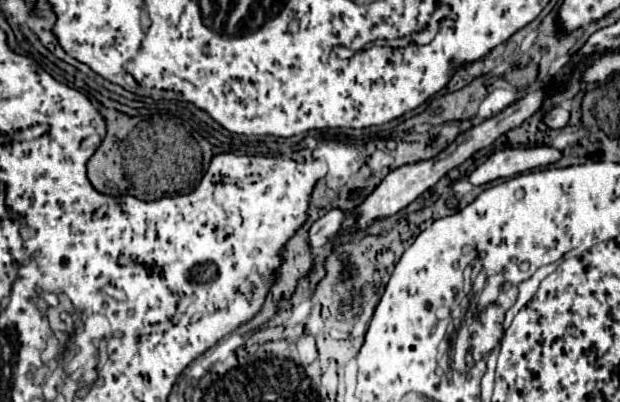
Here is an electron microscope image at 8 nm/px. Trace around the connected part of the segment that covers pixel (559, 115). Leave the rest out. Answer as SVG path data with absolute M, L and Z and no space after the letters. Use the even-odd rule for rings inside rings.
M554 106L554 108L546 114L546 118L544 118L546 126L552 128L552 130L564 128L564 126L568 124L568 120L570 120L570 112L564 110L564 108L560 108L560 106Z

